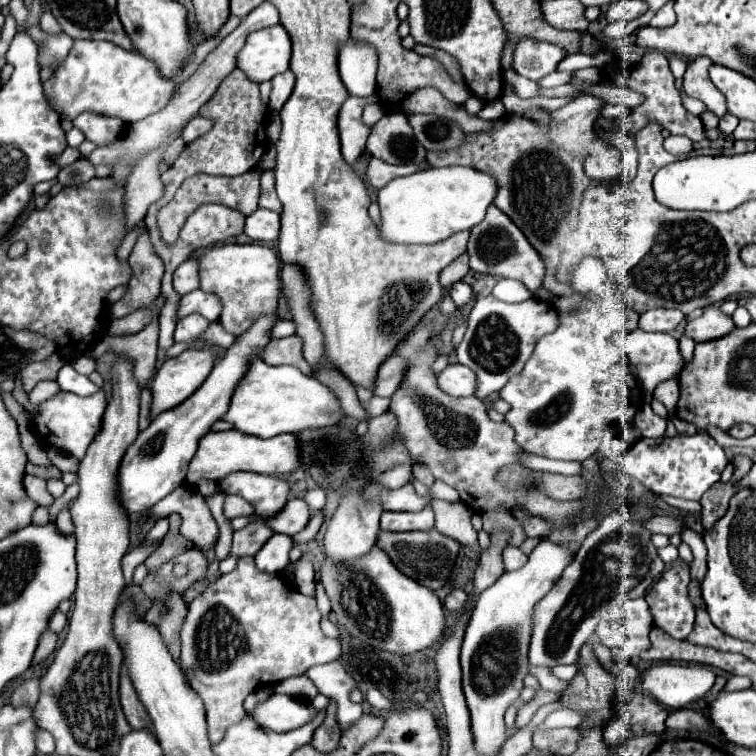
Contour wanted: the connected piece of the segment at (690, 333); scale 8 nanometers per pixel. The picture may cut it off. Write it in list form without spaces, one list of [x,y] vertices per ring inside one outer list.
[[[706,307],[700,317],[688,321],[684,335],[694,343],[706,343],[708,339],[720,339],[722,335],[728,335],[732,329],[734,323],[728,315],[724,315],[720,309]]]

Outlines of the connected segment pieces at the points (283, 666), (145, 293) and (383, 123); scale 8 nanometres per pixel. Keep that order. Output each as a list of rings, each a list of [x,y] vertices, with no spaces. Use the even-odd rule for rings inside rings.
[[[242,557],[232,573],[220,575],[206,587],[204,593],[200,593],[190,603],[188,617],[180,629],[180,665],[190,687],[202,697],[206,705],[208,739],[212,743],[218,743],[230,725],[244,719],[246,711],[242,703],[248,693],[252,693],[260,685],[274,685],[282,679],[302,675],[314,665],[338,659],[340,641],[330,639],[322,633],[320,619],[322,615],[316,607],[314,597],[302,595],[282,573],[258,571],[252,557]]]
[[[142,231],[130,253],[128,265],[132,267],[132,279],[124,297],[110,305],[112,317],[124,317],[136,309],[150,309],[160,295],[160,279],[164,275],[162,261],[154,255],[148,233]]]
[[[404,113],[384,115],[372,127],[366,149],[372,157],[394,165],[426,161],[426,149],[414,137],[414,131]]]

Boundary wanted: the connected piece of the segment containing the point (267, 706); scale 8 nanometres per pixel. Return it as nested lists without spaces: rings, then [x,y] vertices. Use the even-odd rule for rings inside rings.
[[[270,695],[266,701],[258,703],[250,717],[264,729],[276,731],[276,733],[286,733],[292,729],[298,729],[300,725],[308,723],[316,711],[304,703],[298,701],[290,695]]]

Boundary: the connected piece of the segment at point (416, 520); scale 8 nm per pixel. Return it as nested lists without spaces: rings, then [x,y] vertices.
[[[430,505],[424,507],[424,511],[418,513],[394,513],[384,511],[380,517],[380,529],[382,531],[426,531],[434,527],[434,511]]]

